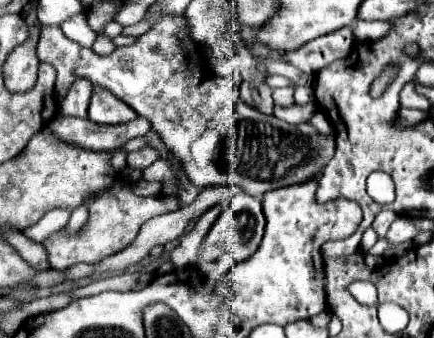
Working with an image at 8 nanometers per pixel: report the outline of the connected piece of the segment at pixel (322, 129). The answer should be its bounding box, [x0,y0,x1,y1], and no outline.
[310,112,332,136]

